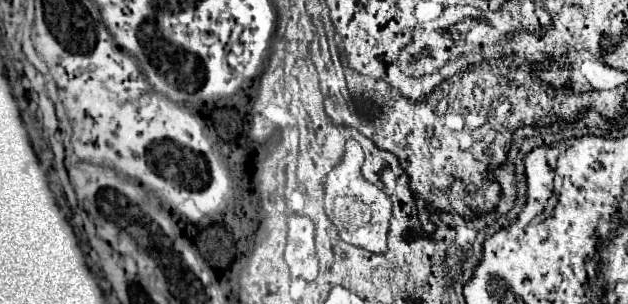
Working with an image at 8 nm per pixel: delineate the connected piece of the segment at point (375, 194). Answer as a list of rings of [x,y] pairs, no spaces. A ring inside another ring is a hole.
[[[325,178],[325,214],[335,224],[343,242],[375,254],[386,252],[392,201],[371,182],[345,182],[345,178]]]

